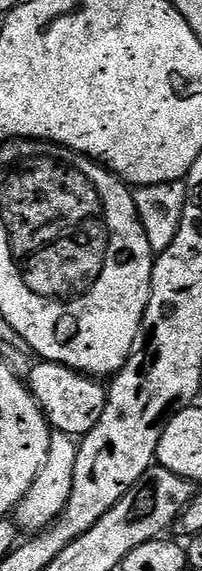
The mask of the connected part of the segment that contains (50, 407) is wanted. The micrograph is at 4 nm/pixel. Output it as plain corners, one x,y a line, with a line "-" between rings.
36,361
32,372
26,375
26,386
31,391
40,411
48,419
53,432
73,437
83,437
98,425
102,413
108,404
108,392
105,384
91,375
82,375
61,363

